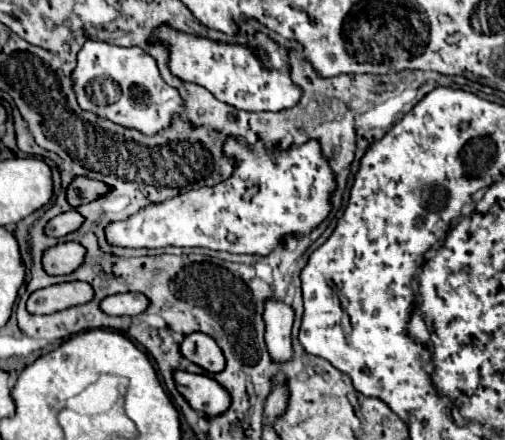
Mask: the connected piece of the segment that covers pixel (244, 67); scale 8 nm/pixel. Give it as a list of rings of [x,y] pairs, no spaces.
[[[161,24],[153,30],[151,40],[167,46],[167,68],[173,76],[207,88],[215,98],[217,94],[221,94],[221,100],[225,104],[231,104],[239,110],[279,112],[293,108],[301,98],[301,88],[291,80],[289,64],[285,64],[283,68],[273,68],[271,62],[263,62],[261,58],[257,58],[255,48],[263,50],[267,56],[271,52],[281,52],[283,56],[287,56],[287,50],[263,32],[257,32],[253,42],[249,44],[223,44],[211,38],[201,38],[175,30],[169,24]]]

